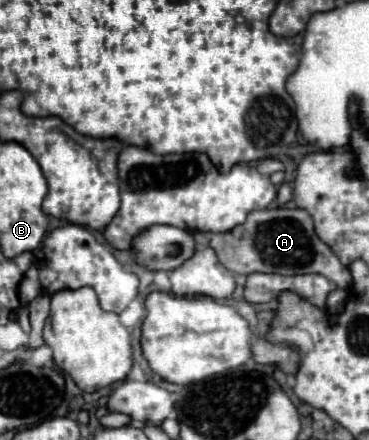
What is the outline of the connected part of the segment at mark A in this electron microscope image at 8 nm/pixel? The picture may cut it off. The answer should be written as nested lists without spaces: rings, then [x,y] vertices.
[[[263,209],[253,211],[247,221],[229,233],[193,233],[197,247],[213,247],[219,261],[233,273],[279,273],[279,275],[307,275],[319,273],[333,281],[339,289],[351,287],[351,273],[343,267],[337,255],[323,243],[311,223],[311,215],[305,209]]]

